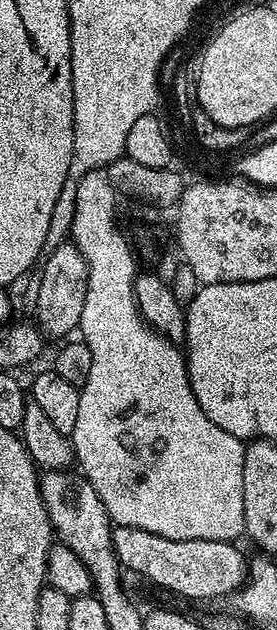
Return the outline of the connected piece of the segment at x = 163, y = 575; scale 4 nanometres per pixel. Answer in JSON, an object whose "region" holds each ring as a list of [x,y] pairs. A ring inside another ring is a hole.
{"region":[[[114,526],[113,545],[118,561],[126,572],[134,571],[142,575],[149,583],[170,591],[173,595],[182,595],[185,599],[221,599],[232,596],[247,578],[247,555],[232,542],[223,541],[171,541],[171,537],[159,537],[159,533],[147,533],[141,529]]]}

